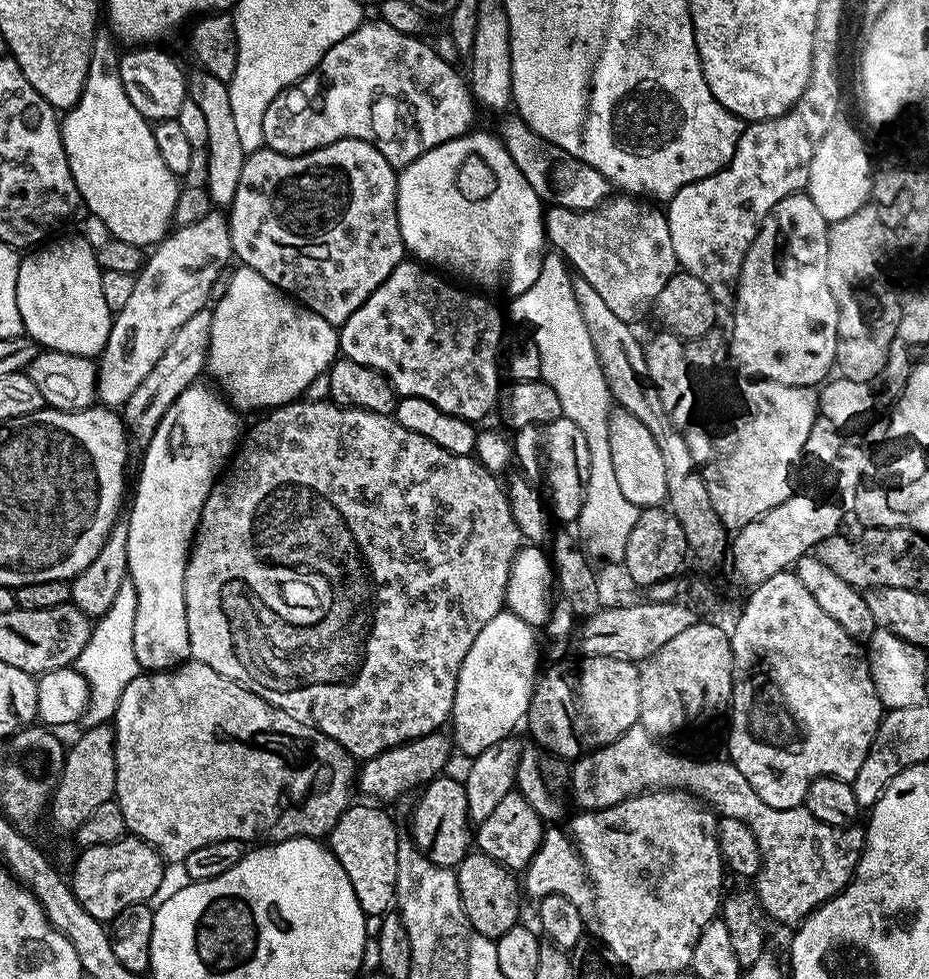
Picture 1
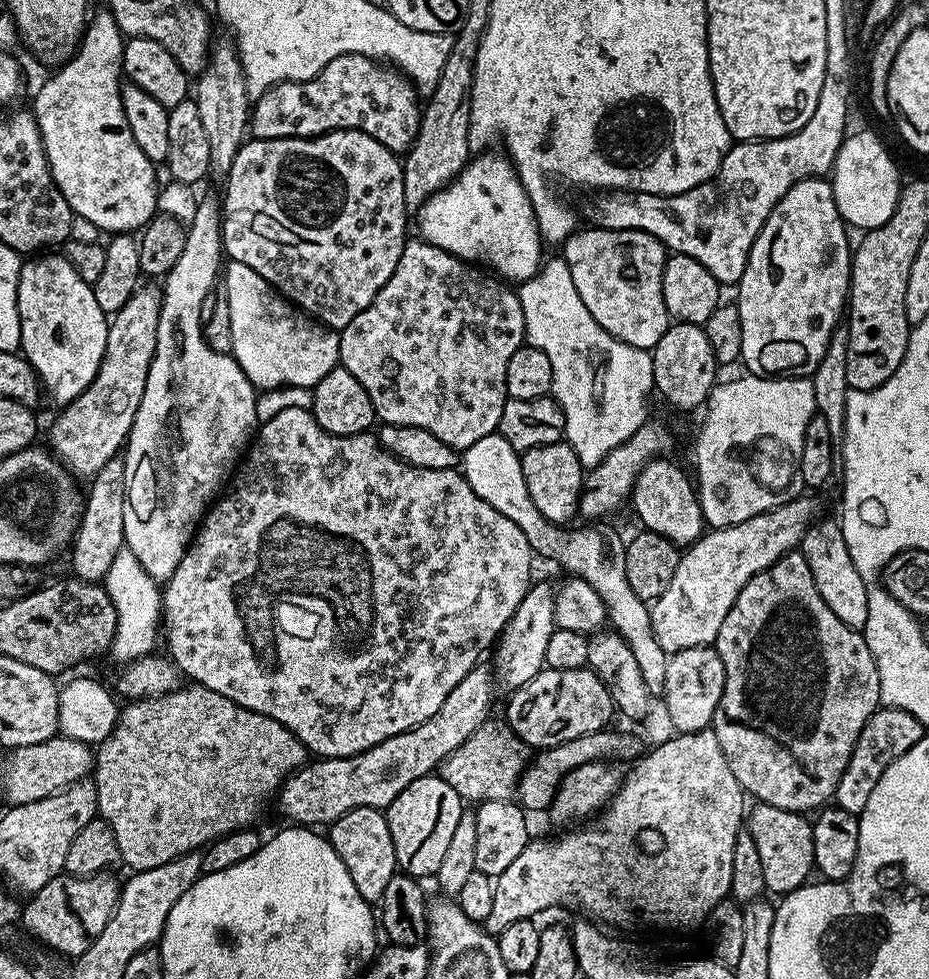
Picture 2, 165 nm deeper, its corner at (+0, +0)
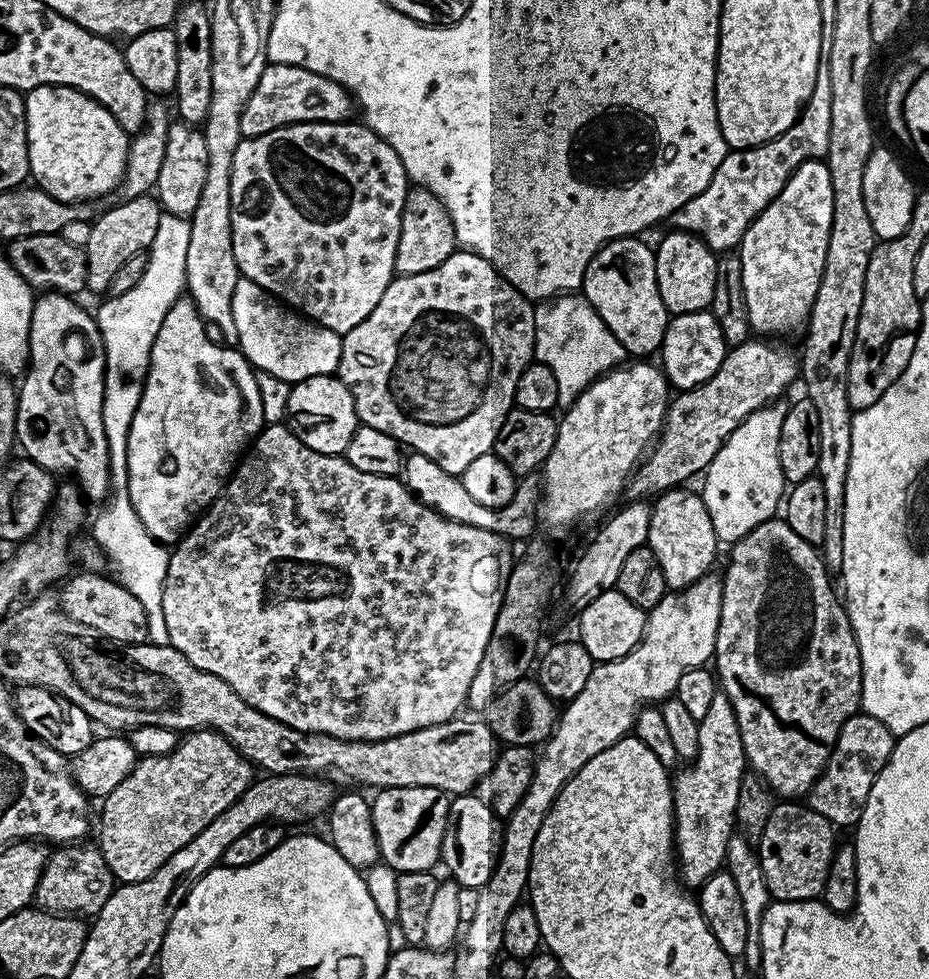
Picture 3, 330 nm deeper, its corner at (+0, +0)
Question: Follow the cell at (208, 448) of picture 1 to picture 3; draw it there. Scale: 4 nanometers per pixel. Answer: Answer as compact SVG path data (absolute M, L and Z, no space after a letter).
M181 298L166 310L166 318L162 318L162 326L158 329L158 338L154 338L154 346L150 350L150 366L146 374L146 382L142 390L142 398L138 402L138 410L134 412L134 422L130 422L128 435L128 493L130 502L134 506L134 514L146 526L152 537L165 546L172 546L183 537L186 529L203 513L205 508L213 504L220 497L220 491L228 482L238 461L243 457L246 449L255 440L261 428L264 427L262 414L262 398L258 398L258 382L256 372L249 364L243 352L232 346L215 345L206 338L203 330L204 319L196 309L196 303L190 298Z

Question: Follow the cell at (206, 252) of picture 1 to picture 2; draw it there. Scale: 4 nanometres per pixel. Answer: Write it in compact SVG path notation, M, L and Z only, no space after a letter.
M155 283L146 284L137 287L130 302L111 317L106 354L102 366L98 366L98 374L94 374L94 382L86 386L78 399L59 411L60 417L48 432L47 447L73 477L91 478L106 466L106 462L117 459L134 426L142 402L142 390L146 390L146 374L150 374L150 362L154 358L162 295L161 289L152 285Z

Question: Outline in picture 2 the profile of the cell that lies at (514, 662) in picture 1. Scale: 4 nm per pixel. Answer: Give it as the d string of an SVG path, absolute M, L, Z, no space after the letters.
M533 583L522 598L518 610L514 610L510 622L500 633L498 645L494 650L494 653L496 652L494 676L503 687L505 684L508 690L520 688L545 668L546 646L550 642L550 634L557 629L554 614L555 601L556 588L553 585Z

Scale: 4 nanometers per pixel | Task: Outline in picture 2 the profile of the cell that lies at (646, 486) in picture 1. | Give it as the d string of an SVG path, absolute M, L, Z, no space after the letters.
M657 458L651 460L647 466L636 476L636 484L632 488L630 497L630 508L636 511L636 516L641 520L643 527L654 534L662 534L672 544L677 546L687 546L700 539L705 531L706 525L704 515L700 509L700 497L693 481L676 464L671 464L668 458Z

